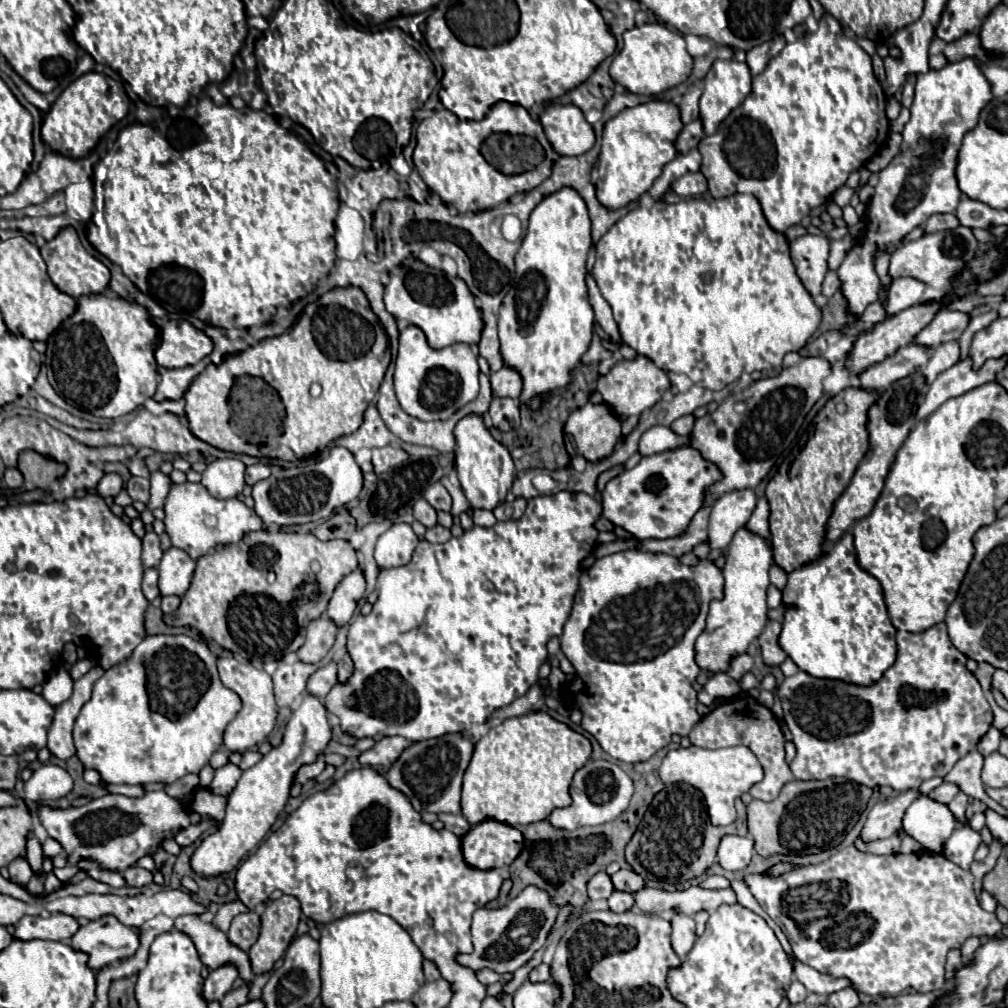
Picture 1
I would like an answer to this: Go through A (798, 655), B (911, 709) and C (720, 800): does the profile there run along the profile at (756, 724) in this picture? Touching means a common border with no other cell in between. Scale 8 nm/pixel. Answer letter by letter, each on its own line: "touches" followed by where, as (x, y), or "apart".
A: apart
B: touches (791, 770)
C: touches (738, 745)

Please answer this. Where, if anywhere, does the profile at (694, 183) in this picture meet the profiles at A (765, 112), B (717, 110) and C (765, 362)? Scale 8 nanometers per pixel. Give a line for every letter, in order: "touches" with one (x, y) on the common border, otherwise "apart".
A: touches (706, 180)
B: apart
C: touches (693, 195)

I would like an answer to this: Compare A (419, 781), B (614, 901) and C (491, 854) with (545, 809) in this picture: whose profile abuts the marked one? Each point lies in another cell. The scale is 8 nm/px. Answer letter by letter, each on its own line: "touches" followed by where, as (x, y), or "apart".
A: touches (462, 779)
B: apart
C: touches (497, 820)

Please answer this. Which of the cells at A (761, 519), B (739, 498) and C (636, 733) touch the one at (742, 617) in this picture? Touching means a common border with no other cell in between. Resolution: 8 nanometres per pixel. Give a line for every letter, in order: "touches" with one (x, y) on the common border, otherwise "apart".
A: touches (756, 534)
B: touches (732, 537)
C: touches (705, 621)

